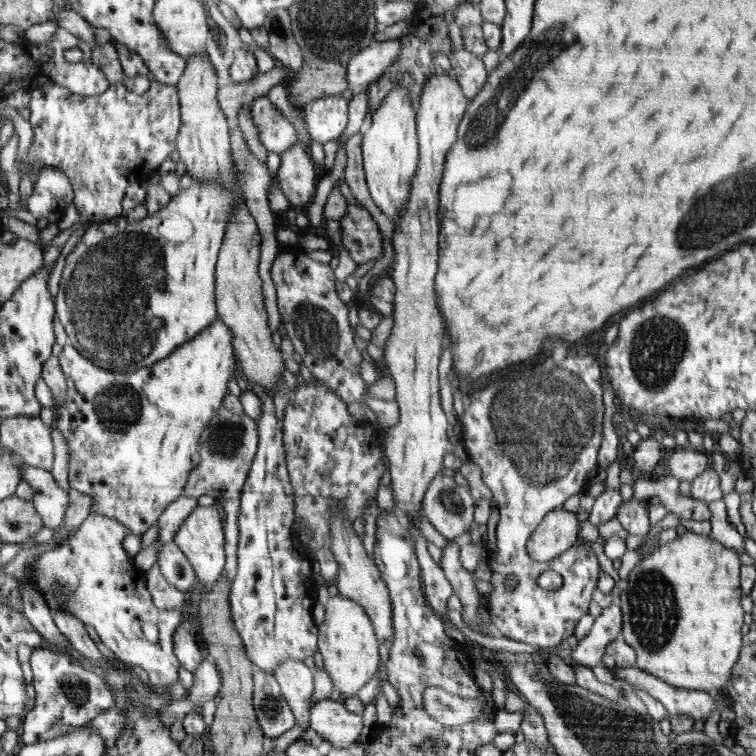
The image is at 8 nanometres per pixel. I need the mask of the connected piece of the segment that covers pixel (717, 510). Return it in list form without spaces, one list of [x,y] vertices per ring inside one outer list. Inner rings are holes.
[[[722,498],[707,504],[708,509],[712,511],[710,535],[726,548],[732,548],[736,552],[745,551],[744,539],[727,518],[727,508],[724,499]]]

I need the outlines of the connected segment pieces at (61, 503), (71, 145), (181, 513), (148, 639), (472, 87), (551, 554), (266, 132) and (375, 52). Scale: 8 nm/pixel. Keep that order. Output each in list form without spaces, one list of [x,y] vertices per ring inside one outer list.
[[[24,463],[21,466],[21,476],[36,491],[32,502],[36,512],[43,518],[44,526],[56,528],[65,517],[65,511],[70,503],[69,492],[64,491],[52,477],[51,471]]]
[[[115,44],[123,73],[126,78],[134,76],[147,76],[150,86],[143,94],[130,92],[128,88],[118,81],[110,84],[109,89],[96,96],[80,96],[69,88],[59,85],[45,85],[30,90],[31,101],[29,110],[34,137],[24,160],[16,161],[20,174],[34,163],[42,161],[44,167],[52,167],[64,173],[73,186],[73,204],[77,208],[79,216],[87,216],[91,223],[100,223],[104,218],[114,218],[123,214],[123,199],[127,194],[129,185],[135,182],[147,183],[150,174],[158,172],[174,148],[177,148],[176,134],[180,126],[180,113],[178,112],[179,93],[175,85],[156,82],[151,69],[144,64],[139,54],[123,44]]]
[[[181,495],[174,503],[168,504],[163,515],[159,517],[159,534],[156,540],[160,538],[164,544],[173,542],[180,525],[199,506],[197,499]]]
[[[89,514],[70,538],[53,550],[42,552],[33,560],[33,582],[43,594],[52,613],[67,610],[84,624],[91,624],[100,642],[125,666],[138,665],[148,673],[149,684],[174,684],[179,680],[180,664],[175,652],[175,632],[182,623],[181,608],[162,609],[154,604],[146,589],[146,571],[134,565],[134,558],[124,548],[129,528],[119,520],[100,514]]]
[[[454,46],[448,58],[456,80],[463,88],[464,96],[472,100],[483,90],[486,83],[486,70],[484,70],[482,59],[478,58],[476,53],[468,52],[465,48],[455,50]]]
[[[564,509],[550,512],[543,522],[536,527],[527,542],[527,552],[532,559],[548,563],[558,558],[564,550],[575,546],[578,538],[578,517]]]
[[[259,96],[249,104],[253,124],[258,128],[260,142],[270,152],[279,155],[300,142],[294,125],[281,115],[266,96]]]
[[[374,40],[366,48],[351,56],[348,63],[348,80],[352,90],[364,90],[390,68],[401,53],[401,40],[379,42]]]

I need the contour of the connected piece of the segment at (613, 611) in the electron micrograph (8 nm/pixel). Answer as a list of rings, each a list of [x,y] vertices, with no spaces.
[[[608,605],[595,618],[588,635],[578,642],[578,646],[566,653],[565,656],[578,664],[593,667],[602,662],[606,648],[610,642],[621,636],[622,611],[617,605]]]

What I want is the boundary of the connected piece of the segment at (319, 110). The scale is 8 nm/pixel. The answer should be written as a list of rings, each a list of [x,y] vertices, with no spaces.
[[[342,95],[311,100],[301,109],[311,140],[320,144],[338,140],[349,122],[349,102]]]

